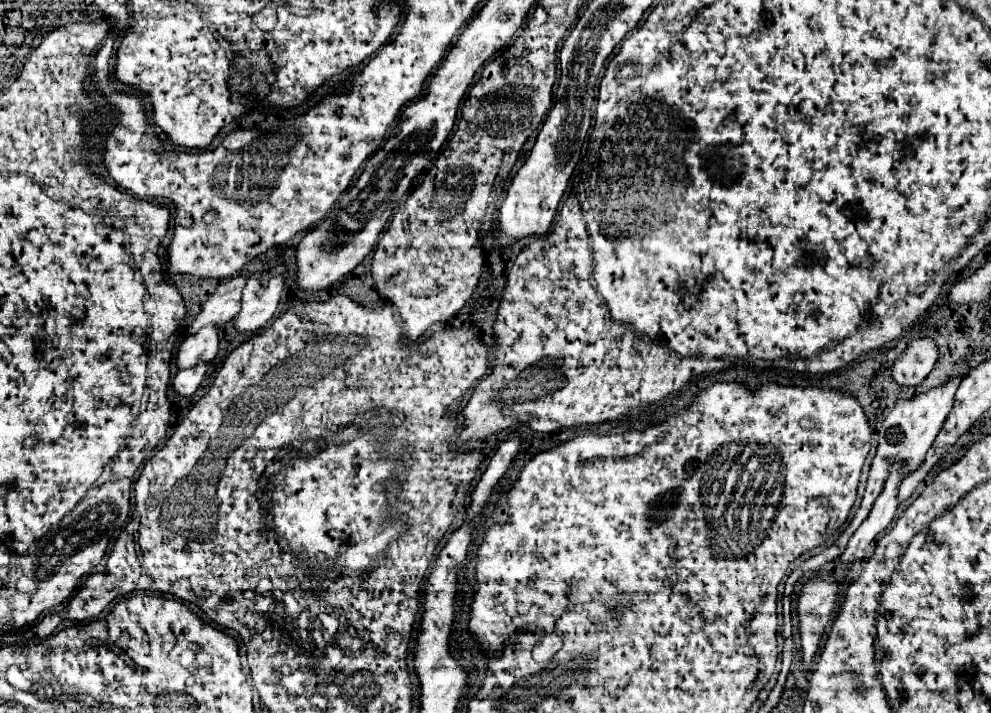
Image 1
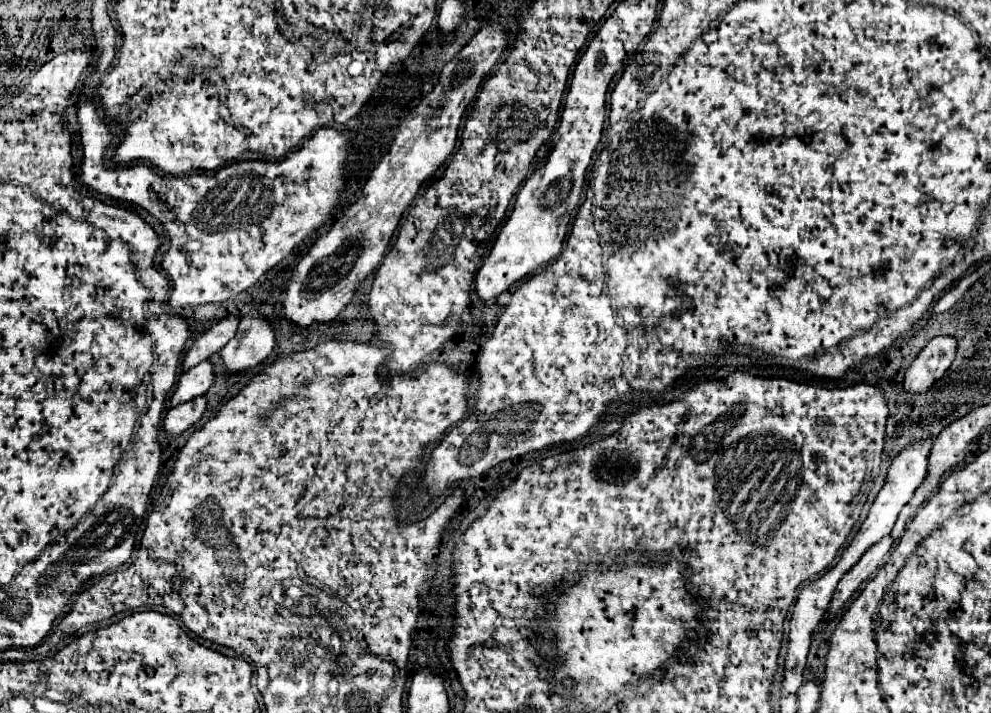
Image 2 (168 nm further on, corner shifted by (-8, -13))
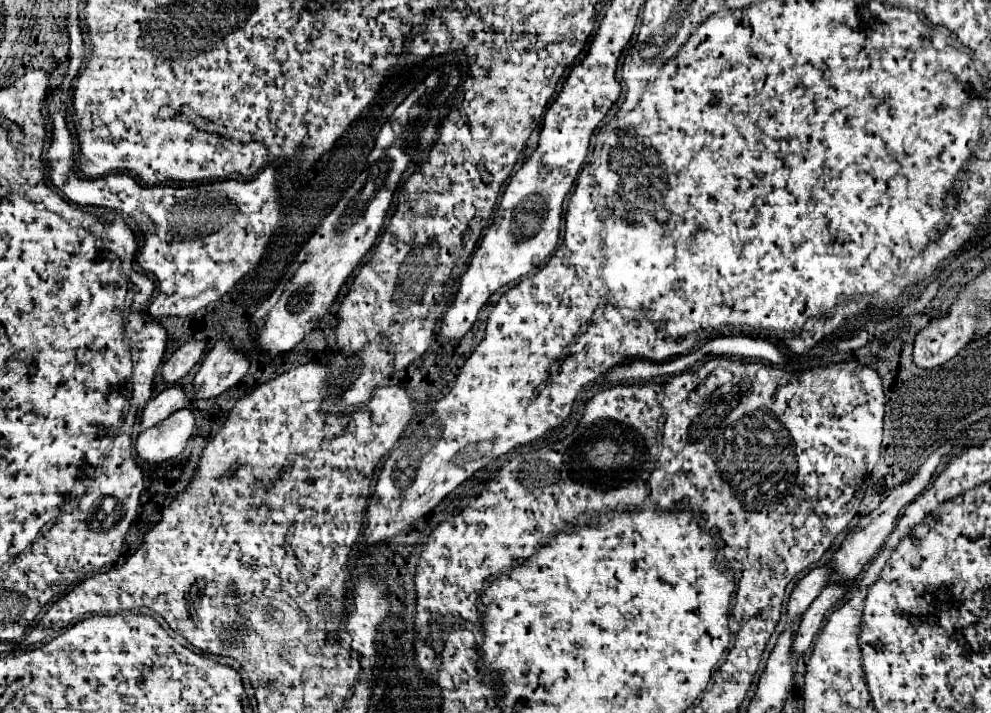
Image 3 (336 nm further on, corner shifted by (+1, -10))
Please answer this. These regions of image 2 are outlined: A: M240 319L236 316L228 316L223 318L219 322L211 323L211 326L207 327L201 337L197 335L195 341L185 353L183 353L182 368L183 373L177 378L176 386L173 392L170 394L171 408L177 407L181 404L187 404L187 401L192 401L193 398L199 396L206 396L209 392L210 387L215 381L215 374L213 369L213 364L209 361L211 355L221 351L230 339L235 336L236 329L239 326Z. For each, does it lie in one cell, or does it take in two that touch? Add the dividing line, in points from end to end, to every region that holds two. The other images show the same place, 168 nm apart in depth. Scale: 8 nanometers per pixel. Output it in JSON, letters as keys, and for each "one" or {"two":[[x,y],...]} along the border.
{"A":{"two":[[208,360],[200,361],[183,372]]}}

